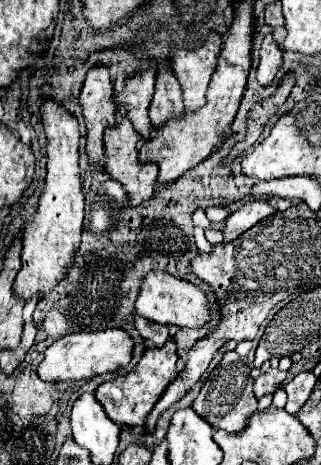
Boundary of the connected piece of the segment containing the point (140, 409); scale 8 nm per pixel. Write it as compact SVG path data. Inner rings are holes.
M168 340L168 344L164 344L162 348L148 348L132 372L118 376L110 382L104 382L96 390L94 396L116 424L128 426L128 428L144 426L144 420L150 414L150 410L154 408L154 404L158 402L158 398L164 394L168 384L178 376L176 360L178 360L178 356L176 356L176 342L174 340Z

